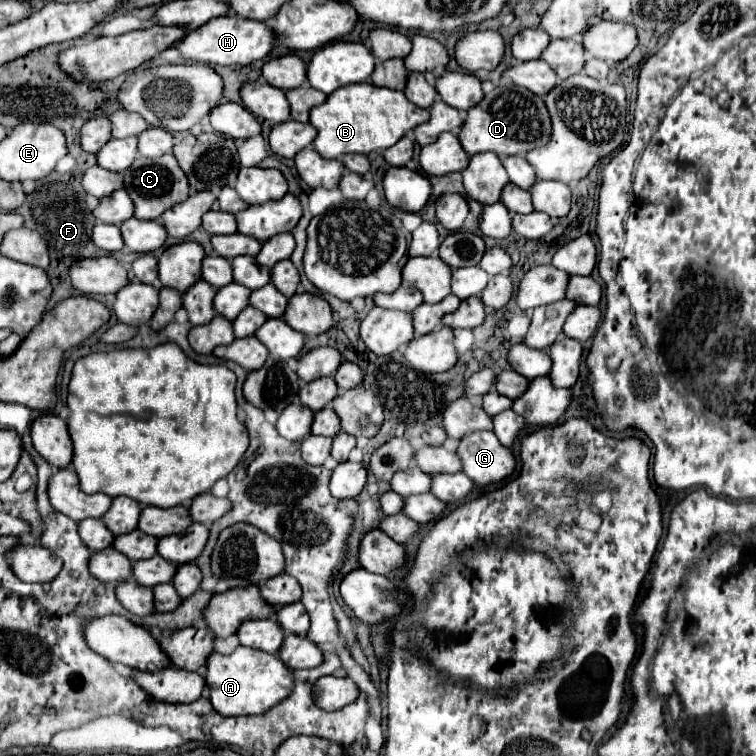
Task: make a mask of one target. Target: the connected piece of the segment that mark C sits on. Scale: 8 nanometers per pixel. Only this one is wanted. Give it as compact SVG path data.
M167 153L157 159L137 157L127 171L123 171L125 191L129 193L131 201L135 203L135 217L137 219L157 219L167 207L183 201L189 195L189 183L183 175L181 167L177 165L177 159Z

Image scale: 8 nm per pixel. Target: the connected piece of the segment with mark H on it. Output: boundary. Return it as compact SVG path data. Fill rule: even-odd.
M221 15L199 29L183 29L185 37L175 43L175 49L181 53L183 59L195 61L195 63L209 63L209 65L251 65L253 61L263 59L273 49L273 33L271 29L253 19L239 19L237 15Z

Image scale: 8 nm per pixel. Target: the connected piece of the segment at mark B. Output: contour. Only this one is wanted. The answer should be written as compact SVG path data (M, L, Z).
M367 81L339 87L327 97L325 103L313 107L309 113L309 123L317 129L313 147L325 159L337 159L345 153L367 155L371 151L387 149L395 145L407 131L427 119L427 109L415 107L411 101L407 101L403 91L375 87Z

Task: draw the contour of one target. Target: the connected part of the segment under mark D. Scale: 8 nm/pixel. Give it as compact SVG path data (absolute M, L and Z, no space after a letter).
M495 87L475 107L467 111L461 133L457 135L467 155L493 151L499 157L525 155L535 147L543 147L551 135L551 121L543 97L523 91L523 87Z

